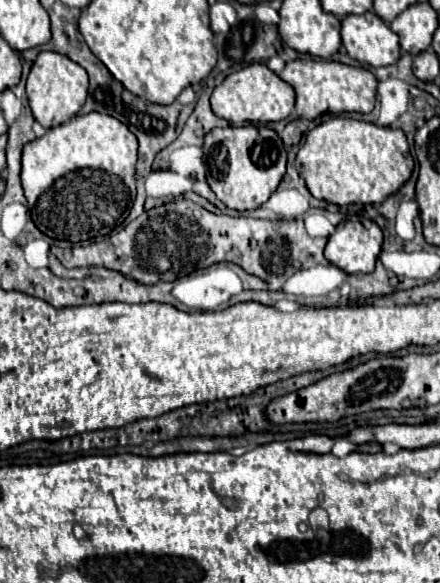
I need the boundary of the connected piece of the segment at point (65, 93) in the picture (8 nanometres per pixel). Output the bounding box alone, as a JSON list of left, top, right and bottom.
[26,51,88,129]

